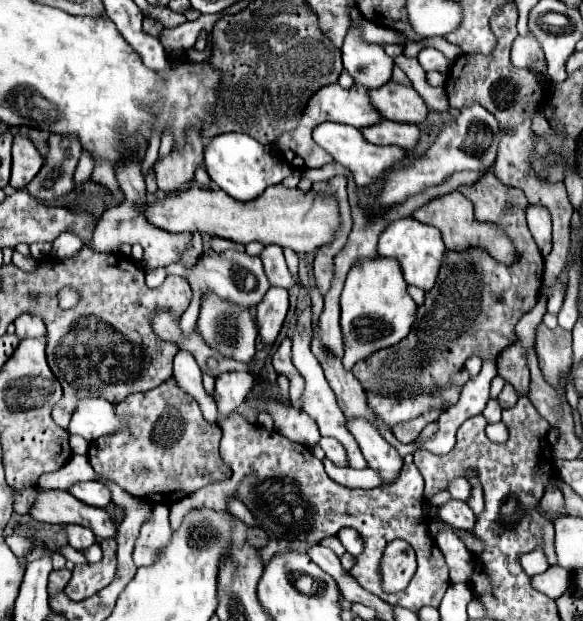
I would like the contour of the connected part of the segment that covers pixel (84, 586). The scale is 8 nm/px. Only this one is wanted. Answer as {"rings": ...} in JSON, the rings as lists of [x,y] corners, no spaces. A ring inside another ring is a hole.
{"rings":[[[113,538],[103,540],[101,548],[103,548],[101,562],[75,566],[73,576],[71,576],[69,584],[65,586],[65,594],[73,602],[81,602],[113,582],[113,576],[117,570],[117,542]]]}

